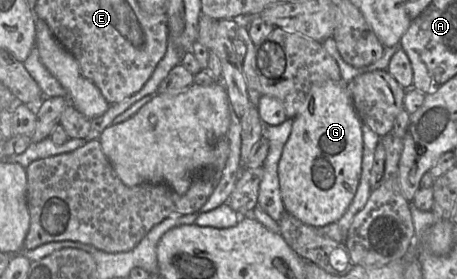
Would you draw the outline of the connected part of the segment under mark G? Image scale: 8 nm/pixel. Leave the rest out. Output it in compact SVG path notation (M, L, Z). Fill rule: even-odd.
M325 81L311 88L301 111L293 119L290 136L278 163L280 193L286 212L314 227L337 222L344 215L355 196L361 176L362 124L344 82Z

